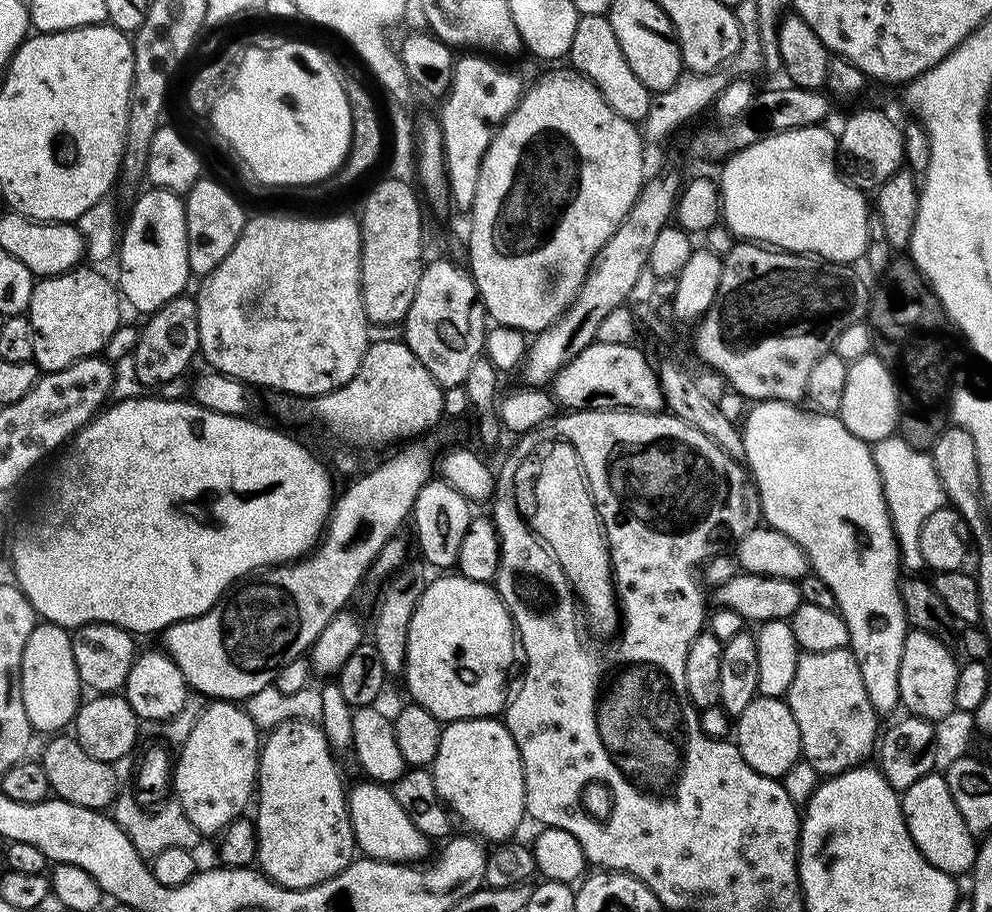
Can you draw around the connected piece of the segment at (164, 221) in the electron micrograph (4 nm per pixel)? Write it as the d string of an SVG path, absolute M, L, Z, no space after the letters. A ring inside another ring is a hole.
M149 187L148 192L141 191L135 197L132 213L127 213L126 223L122 228L122 239L118 245L118 261L120 260L120 280L118 288L123 299L128 300L143 314L156 312L170 298L181 295L190 281L188 270L188 231L186 230L186 214L183 199L177 193L168 192L164 188Z

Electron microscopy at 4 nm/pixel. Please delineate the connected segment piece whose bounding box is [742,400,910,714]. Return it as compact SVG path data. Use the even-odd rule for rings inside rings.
M761 400L749 407L742 420L742 435L744 437L744 460L747 471L754 481L754 487L760 497L760 510L765 525L798 542L798 546L808 556L811 571L828 587L828 592L833 596L835 607L848 627L848 642L852 652L858 658L858 666L862 670L862 682L866 682L866 694L870 694L870 702L878 714L892 712L900 704L900 667L902 666L902 654L906 647L906 637L910 632L908 617L904 614L904 603L900 597L902 583L902 557L900 545L896 543L896 532L892 528L892 519L888 513L888 503L884 497L884 484L880 481L878 466L872 457L872 448L869 441L858 438L846 430L846 426L840 421L839 415L821 414L807 407L787 404L781 400Z

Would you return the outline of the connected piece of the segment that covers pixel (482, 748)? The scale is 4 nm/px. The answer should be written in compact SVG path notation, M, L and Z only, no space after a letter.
M500 718L454 720L443 725L438 742L438 754L430 766L430 783L436 795L444 801L449 813L462 823L472 826L477 837L485 841L500 842L520 824L524 811L524 767L518 746L510 730Z

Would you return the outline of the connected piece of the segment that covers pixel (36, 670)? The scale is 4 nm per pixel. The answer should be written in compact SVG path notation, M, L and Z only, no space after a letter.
M47 622L37 623L26 638L26 650L22 650L20 667L22 706L26 706L26 724L33 733L60 734L73 723L76 711L82 703L82 685L78 678L78 666L74 666L72 632Z

